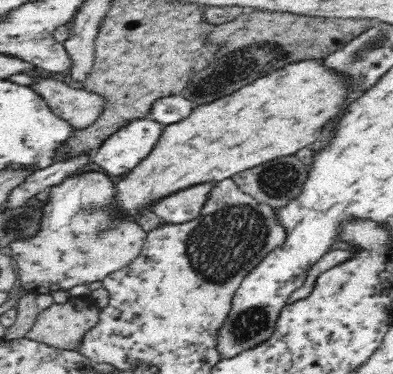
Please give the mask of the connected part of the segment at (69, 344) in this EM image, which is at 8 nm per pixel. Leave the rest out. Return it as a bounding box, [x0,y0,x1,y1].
[25,297,100,351]

